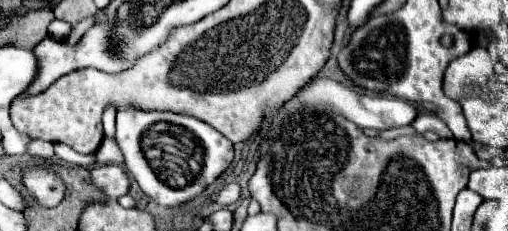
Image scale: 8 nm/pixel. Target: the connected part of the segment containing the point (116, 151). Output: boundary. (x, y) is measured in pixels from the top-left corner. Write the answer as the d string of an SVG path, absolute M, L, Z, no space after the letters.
M104 138L98 151L96 151L97 163L108 165L108 163L124 163L124 155L120 153L120 147L114 139Z

